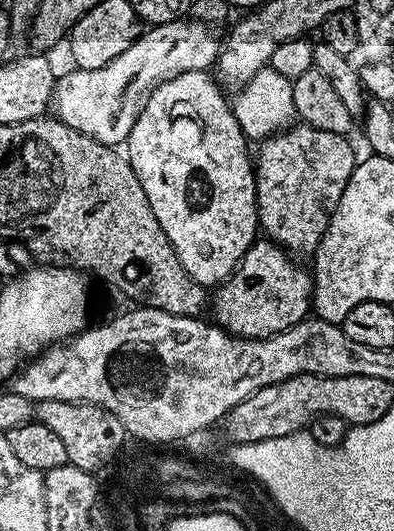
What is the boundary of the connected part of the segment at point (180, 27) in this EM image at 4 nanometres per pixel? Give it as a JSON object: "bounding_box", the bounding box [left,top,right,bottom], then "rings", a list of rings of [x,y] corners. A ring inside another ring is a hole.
{"bounding_box":[54,16,221,147],"rings":[[[190,16],[154,23],[144,29],[139,39],[129,44],[121,56],[109,60],[109,64],[88,70],[71,68],[68,74],[60,73],[55,83],[54,117],[101,144],[122,147],[147,103],[147,97],[162,82],[185,72],[210,71],[216,65],[221,42],[215,39],[214,32],[210,25]]]}

